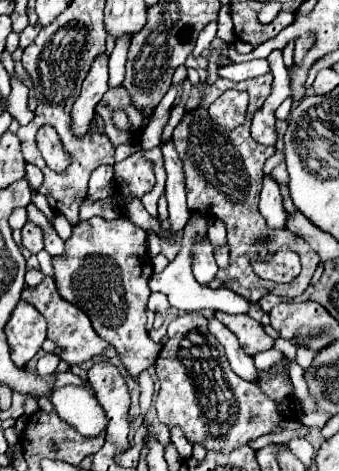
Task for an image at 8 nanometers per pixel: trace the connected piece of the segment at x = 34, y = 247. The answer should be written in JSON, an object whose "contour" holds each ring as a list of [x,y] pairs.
{"contour":[[[28,222],[28,224],[22,228],[22,246],[24,246],[24,248],[28,248],[30,252],[38,254],[38,252],[44,248],[42,230],[40,230],[38,226],[34,226],[34,224],[30,224],[30,222]]]}

